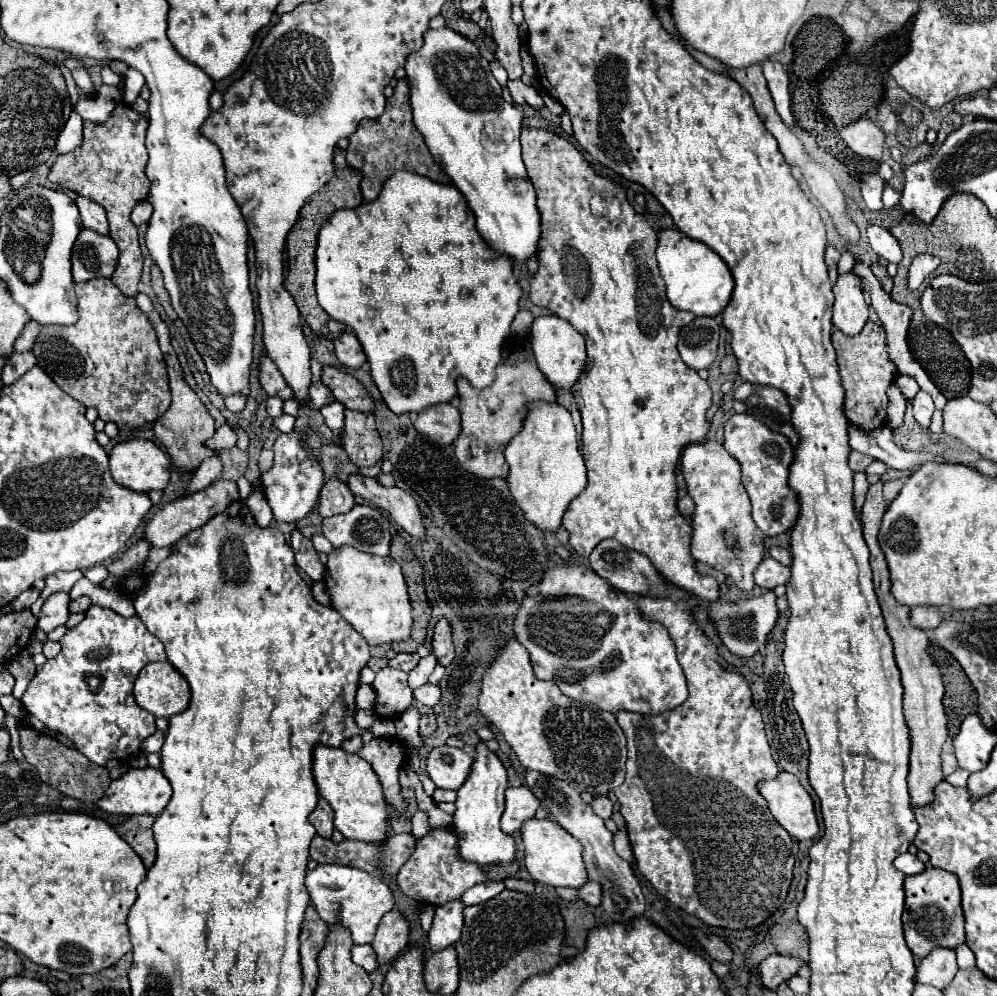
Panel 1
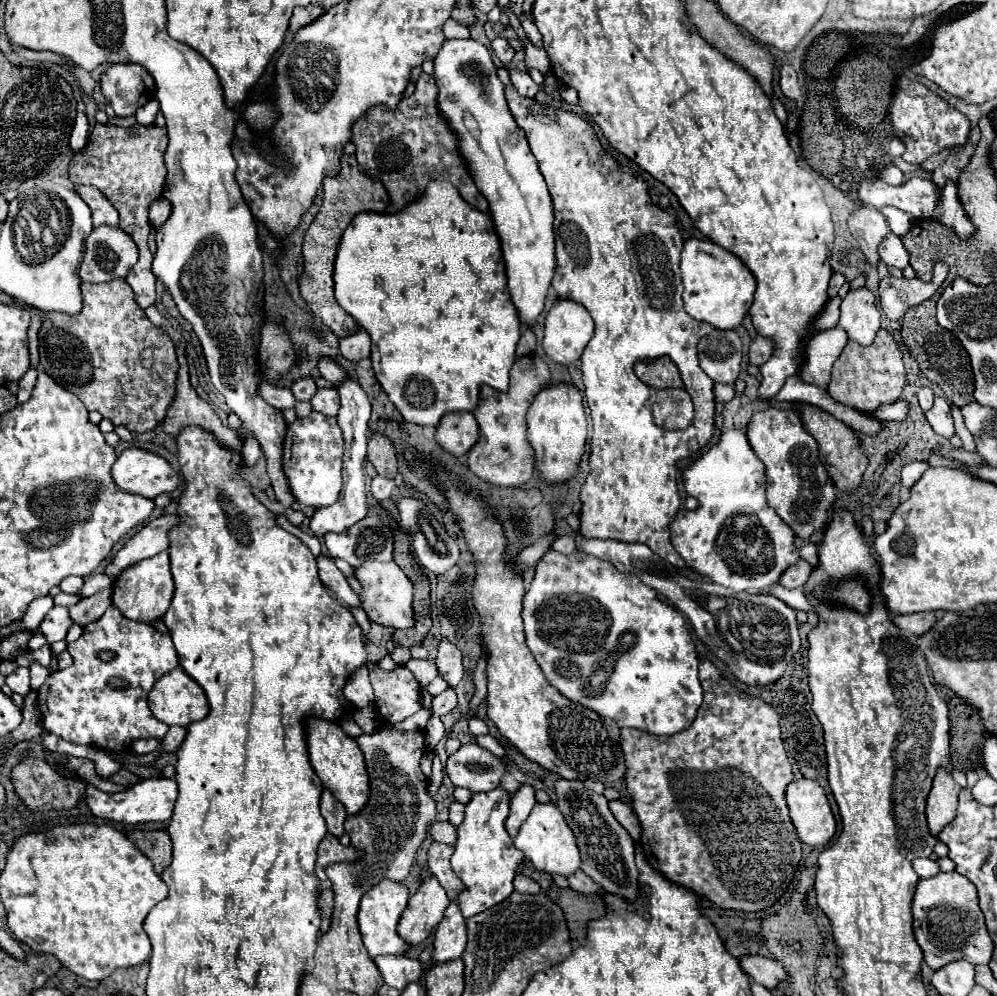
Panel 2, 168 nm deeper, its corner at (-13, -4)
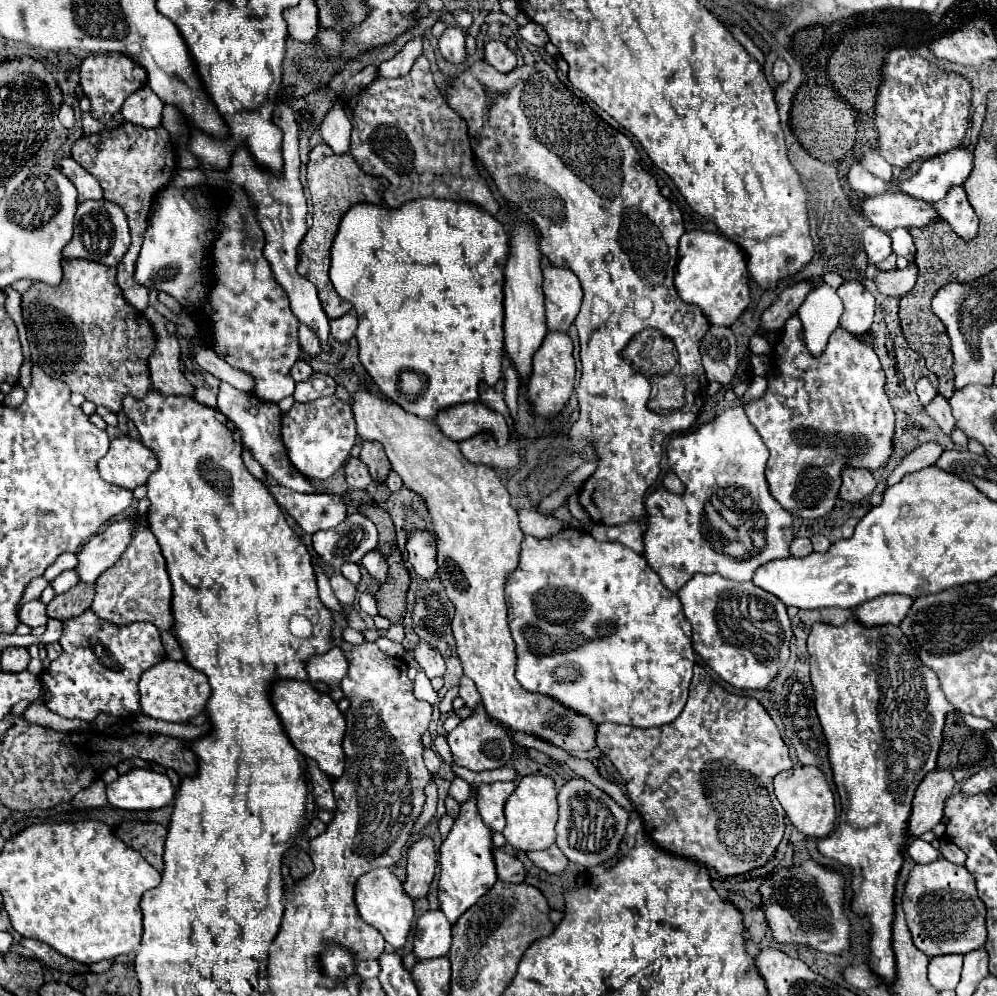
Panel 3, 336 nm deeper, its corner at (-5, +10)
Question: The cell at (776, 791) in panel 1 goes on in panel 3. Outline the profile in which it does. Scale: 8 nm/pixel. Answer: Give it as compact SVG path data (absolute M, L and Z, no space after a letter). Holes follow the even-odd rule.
M793 766L785 772L779 772L775 776L775 794L789 818L789 822L803 832L805 836L815 836L815 838L825 838L833 830L835 822L835 800L833 792L823 776L823 772L817 766Z

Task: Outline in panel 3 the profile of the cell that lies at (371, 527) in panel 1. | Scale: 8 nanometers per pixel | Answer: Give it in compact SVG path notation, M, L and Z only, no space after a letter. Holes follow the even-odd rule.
M349 514L343 524L331 530L313 534L313 548L317 556L339 568L345 562L361 562L361 558L377 546L377 528L363 514Z

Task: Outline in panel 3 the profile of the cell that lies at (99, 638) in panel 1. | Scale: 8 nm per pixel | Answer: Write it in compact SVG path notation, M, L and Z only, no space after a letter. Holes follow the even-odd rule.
M87 610L81 616L63 622L63 634L59 638L59 644L63 648L61 656L53 660L49 668L45 668L39 676L43 692L47 694L45 706L51 712L59 714L61 718L79 718L85 722L95 722L99 714L111 714L115 718L141 714L137 682L147 668L155 666L165 658L159 630L155 630L151 622L133 622L125 626L115 626L111 622L101 620L93 610Z

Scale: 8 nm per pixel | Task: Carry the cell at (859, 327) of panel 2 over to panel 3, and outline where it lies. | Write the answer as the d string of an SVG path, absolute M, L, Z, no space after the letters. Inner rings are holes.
M859 280L843 282L837 294L845 304L845 312L841 316L841 328L845 328L855 336L865 334L871 328L873 314L875 314L873 294Z

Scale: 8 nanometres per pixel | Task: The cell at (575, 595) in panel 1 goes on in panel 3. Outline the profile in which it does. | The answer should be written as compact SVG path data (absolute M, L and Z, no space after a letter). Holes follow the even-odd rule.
M561 530L559 534L551 538L533 538L525 536L521 542L521 558L517 570L509 576L507 582L507 602L509 602L509 628L513 634L513 640L517 644L517 680L519 684L529 692L541 692L551 698L557 698L565 706L577 710L579 714L589 716L595 724L603 722L617 722L617 724L629 724L637 728L651 728L651 726L663 726L673 722L689 694L691 678L693 678L693 664L695 664L695 650L691 644L691 624L683 616L681 602L677 594L667 590L661 582L661 578L647 566L647 560L639 554L635 554L627 546L619 546L619 542L595 542L589 534L583 534L579 530Z

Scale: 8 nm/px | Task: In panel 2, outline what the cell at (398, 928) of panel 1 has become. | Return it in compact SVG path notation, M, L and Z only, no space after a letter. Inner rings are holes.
M427 876L419 890L409 898L409 904L399 920L399 934L411 942L411 946L421 944L433 928L441 922L445 908L451 904L445 888L433 878Z

